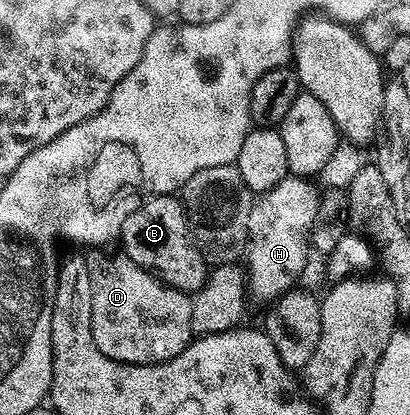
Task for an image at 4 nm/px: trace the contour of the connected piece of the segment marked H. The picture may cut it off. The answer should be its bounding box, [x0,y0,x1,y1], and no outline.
[246,176,321,298]

